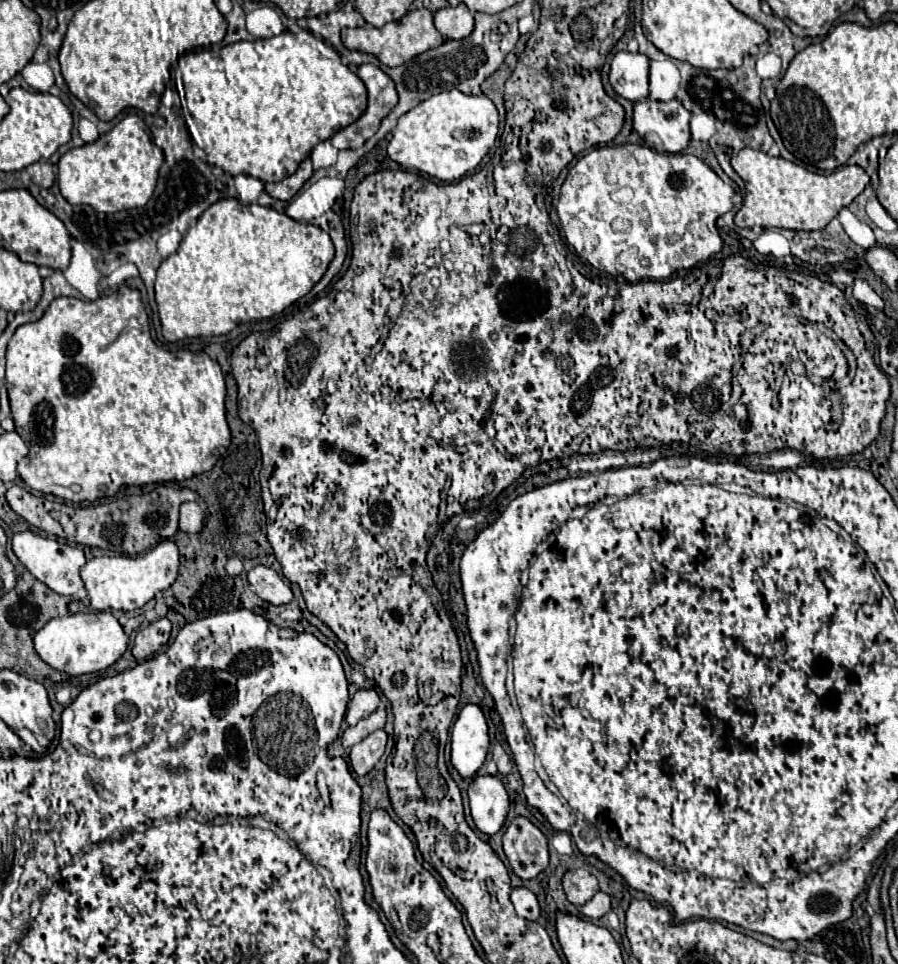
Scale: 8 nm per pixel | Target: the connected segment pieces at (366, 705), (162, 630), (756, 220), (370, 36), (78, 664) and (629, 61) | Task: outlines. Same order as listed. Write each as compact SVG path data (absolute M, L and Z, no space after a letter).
M359 689L353 699L349 701L349 707L347 707L347 723L353 727L357 725L361 719L369 717L379 705L379 695L375 691L369 691L369 689Z
M157 619L157 621L149 623L135 637L133 657L137 661L145 661L151 655L155 655L159 649L163 649L167 645L169 633L171 633L171 621L169 619Z
M741 149L731 159L733 169L745 181L747 193L743 207L735 215L737 227L779 227L795 231L815 231L823 229L833 217L837 217L841 207L847 207L869 183L869 175L857 167L839 167L829 175L811 173L783 157L771 157L757 149Z
M429 9L409 11L399 21L385 23L383 27L363 25L363 27L355 27L355 29L345 29L345 31L341 31L341 39L343 39L343 45L347 49L375 55L387 67L399 67L405 61L409 61L409 59L413 59L413 57L417 57L417 55L421 55L433 47L439 47L445 41L443 35L435 29L433 13Z
M99 611L99 613L75 613L55 617L35 633L33 643L39 657L53 669L65 671L69 675L85 675L103 671L109 665L113 665L125 653L129 637L109 611Z
M619 51L613 57L609 81L623 99L633 103L649 95L649 57L643 53Z

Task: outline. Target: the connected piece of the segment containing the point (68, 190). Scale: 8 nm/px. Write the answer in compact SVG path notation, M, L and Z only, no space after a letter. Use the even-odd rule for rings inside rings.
M127 115L95 143L69 149L57 163L57 183L71 205L89 205L95 211L115 213L143 207L151 199L161 163L163 151L153 143L145 121L139 115Z

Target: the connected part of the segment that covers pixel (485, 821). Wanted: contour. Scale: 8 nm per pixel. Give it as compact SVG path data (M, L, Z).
M477 775L469 785L469 805L475 827L485 835L495 835L509 813L509 797L499 777Z

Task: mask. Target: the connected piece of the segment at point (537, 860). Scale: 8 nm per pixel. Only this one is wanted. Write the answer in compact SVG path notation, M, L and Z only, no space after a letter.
M515 817L503 833L503 851L513 873L527 881L535 879L549 863L545 835L525 817Z

